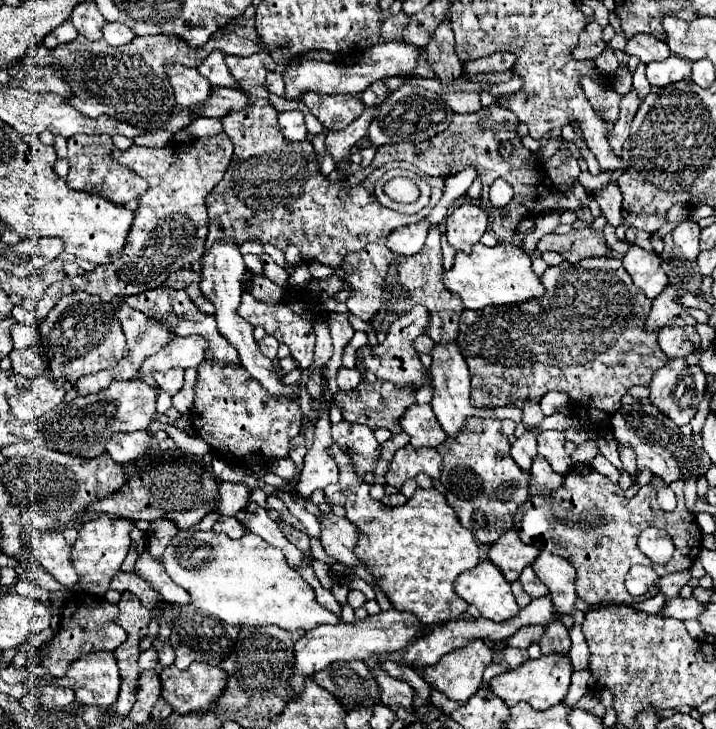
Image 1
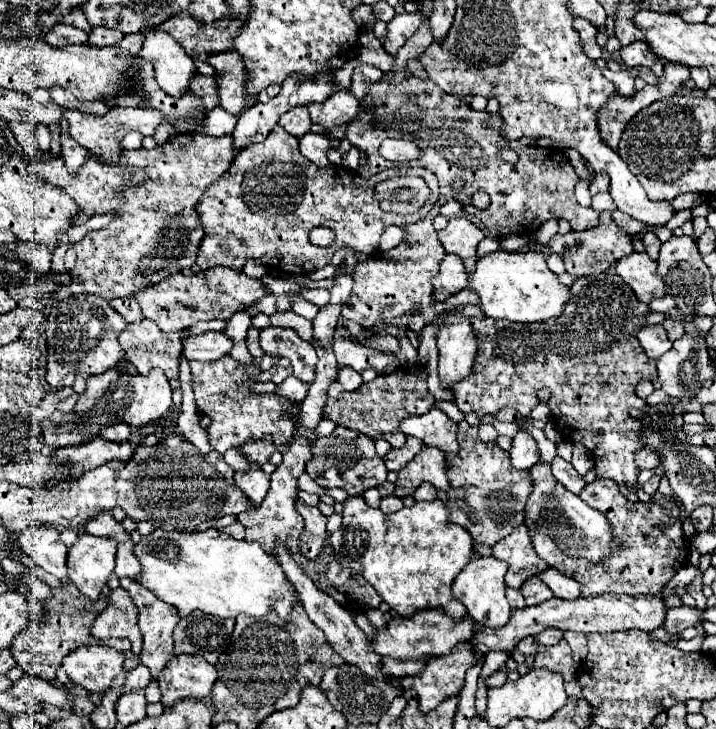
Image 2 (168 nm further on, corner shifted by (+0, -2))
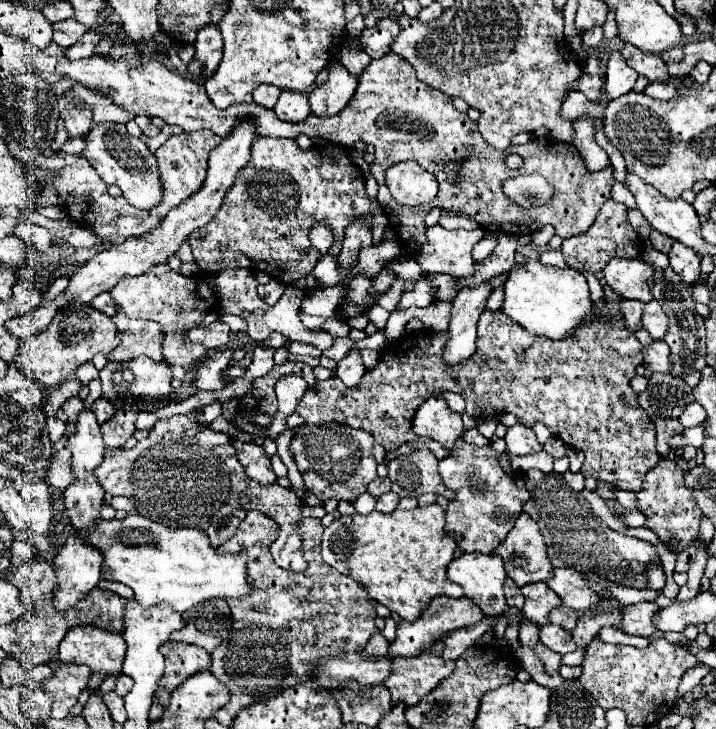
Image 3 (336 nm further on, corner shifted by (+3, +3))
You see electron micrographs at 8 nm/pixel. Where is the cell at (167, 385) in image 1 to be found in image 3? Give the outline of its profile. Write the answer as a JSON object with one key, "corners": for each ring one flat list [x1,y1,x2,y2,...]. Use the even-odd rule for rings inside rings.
{"corners":[[117,311,113,321,117,325,121,343,107,355,109,361,111,359,113,361,129,361,137,355,147,355,155,361,163,361,163,355,161,355,163,335,161,335,159,323,131,319,123,311]]}

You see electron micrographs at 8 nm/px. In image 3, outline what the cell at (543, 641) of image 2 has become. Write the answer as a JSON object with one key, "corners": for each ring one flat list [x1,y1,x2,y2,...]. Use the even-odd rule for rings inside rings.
{"corners":[[561,605,561,607,557,607,557,609,551,611,551,623,561,625,561,627,565,627,567,631,573,631,573,629,575,629,575,623,577,623,577,615,575,615,573,609]]}

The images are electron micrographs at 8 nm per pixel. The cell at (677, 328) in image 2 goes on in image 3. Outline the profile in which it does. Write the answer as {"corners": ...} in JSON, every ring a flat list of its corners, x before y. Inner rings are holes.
{"corners":[[649,301,643,305,643,327,653,339,663,339,667,325,667,315,661,311,661,305,657,301]]}

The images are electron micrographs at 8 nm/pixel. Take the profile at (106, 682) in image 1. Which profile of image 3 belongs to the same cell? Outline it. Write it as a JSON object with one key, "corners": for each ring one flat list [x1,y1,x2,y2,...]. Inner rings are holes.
{"corners":[[75,625,59,645,59,659,63,663,87,665,95,673,119,673,125,651,127,645,121,633,95,625]]}

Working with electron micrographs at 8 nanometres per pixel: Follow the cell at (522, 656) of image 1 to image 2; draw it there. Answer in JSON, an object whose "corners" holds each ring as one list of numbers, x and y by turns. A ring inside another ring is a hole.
{"corners":[[530,636,530,638,520,640,520,642,518,642,518,646,516,646,516,650,524,654,524,658,526,658,526,662,524,662,524,664,526,664,528,668,532,668,532,666,534,666,534,656,536,656,536,650,538,650,538,646,536,646,534,638]]}

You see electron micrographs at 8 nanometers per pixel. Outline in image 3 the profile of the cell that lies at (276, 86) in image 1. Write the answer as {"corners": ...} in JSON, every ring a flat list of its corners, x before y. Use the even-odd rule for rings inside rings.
{"corners":[[259,85,257,89,255,89,255,93,253,93,253,101,257,103,257,105,263,105,263,107,267,107,267,109,273,109,275,107,275,103,277,103,277,99,279,99,279,89,277,87,269,87,269,85]]}

